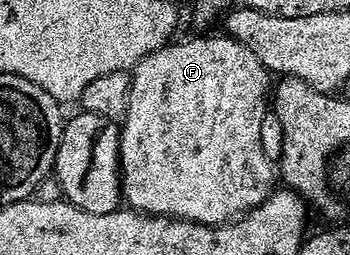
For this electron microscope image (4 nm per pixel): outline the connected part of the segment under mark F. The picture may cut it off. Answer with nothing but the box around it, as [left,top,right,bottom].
[120,34,274,226]

